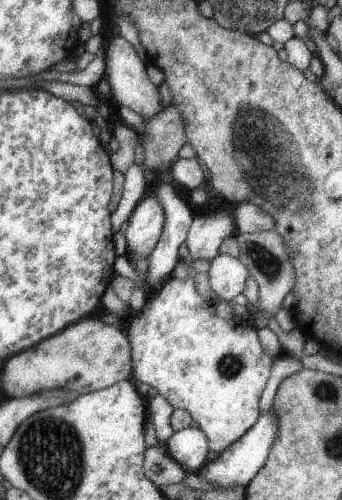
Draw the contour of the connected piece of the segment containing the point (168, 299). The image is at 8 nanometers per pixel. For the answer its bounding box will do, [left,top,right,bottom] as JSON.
[125,264,276,453]

